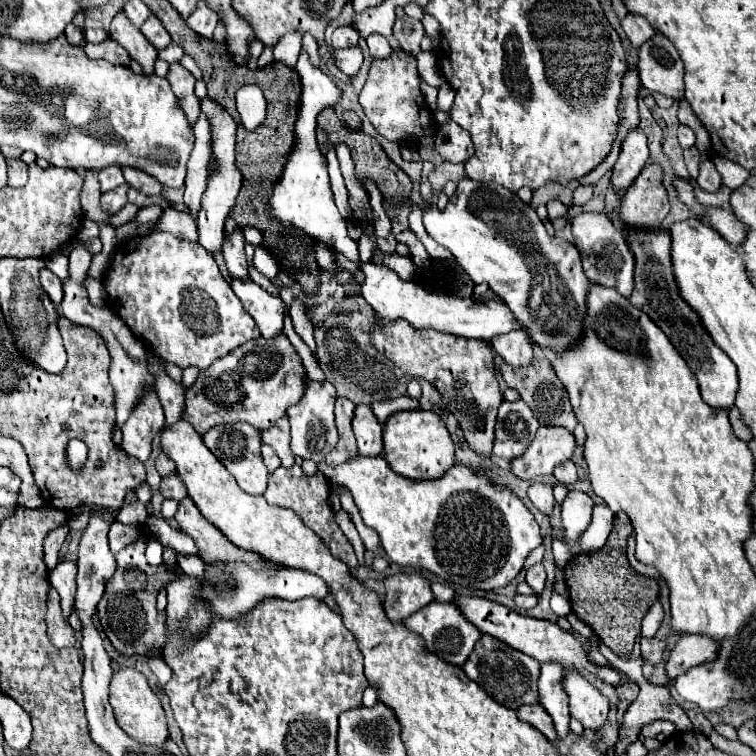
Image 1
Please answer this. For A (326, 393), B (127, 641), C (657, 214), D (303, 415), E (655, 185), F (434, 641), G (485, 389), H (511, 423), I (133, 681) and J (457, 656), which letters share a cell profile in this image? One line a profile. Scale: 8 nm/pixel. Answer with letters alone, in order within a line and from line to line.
A D
B
C E
F J
G
H
I

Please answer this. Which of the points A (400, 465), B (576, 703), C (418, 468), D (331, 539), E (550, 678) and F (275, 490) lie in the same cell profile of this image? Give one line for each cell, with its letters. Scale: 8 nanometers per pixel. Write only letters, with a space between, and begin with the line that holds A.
A C
B
D F
E

